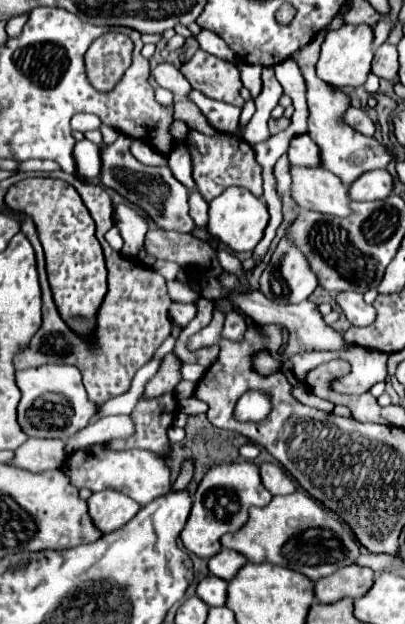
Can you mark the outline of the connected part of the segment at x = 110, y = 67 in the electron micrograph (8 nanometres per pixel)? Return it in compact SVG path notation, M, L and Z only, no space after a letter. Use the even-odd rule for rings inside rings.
M116 31L98 37L84 55L86 77L100 93L112 91L131 62L132 41Z

